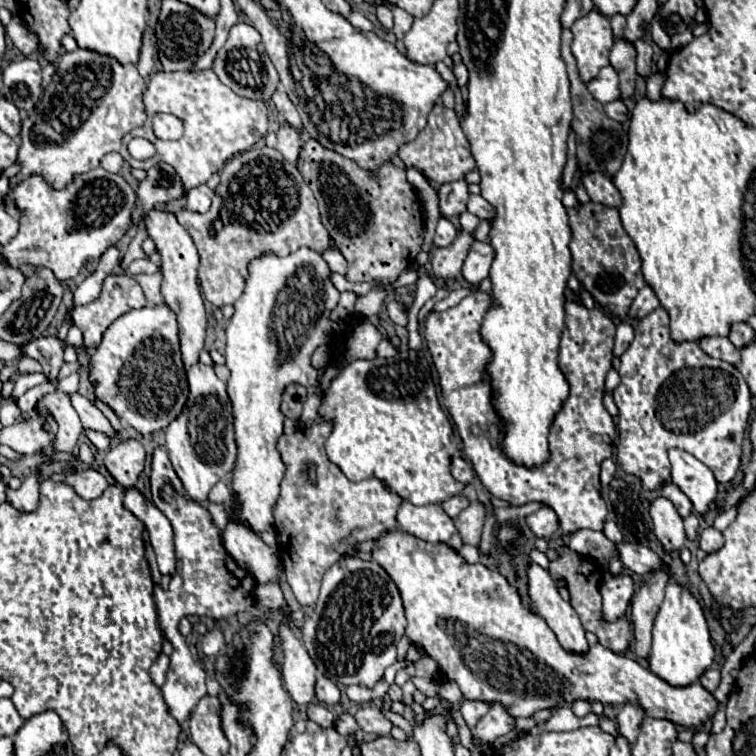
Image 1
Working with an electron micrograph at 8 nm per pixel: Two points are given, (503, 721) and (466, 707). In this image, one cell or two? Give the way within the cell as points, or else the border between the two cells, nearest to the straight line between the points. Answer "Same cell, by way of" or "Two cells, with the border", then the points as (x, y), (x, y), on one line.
Two cells, with the border (471, 729), (473, 729), (478, 724), (478, 721), (483, 716), (485, 716), (487, 712), (489, 712), (490, 705)

